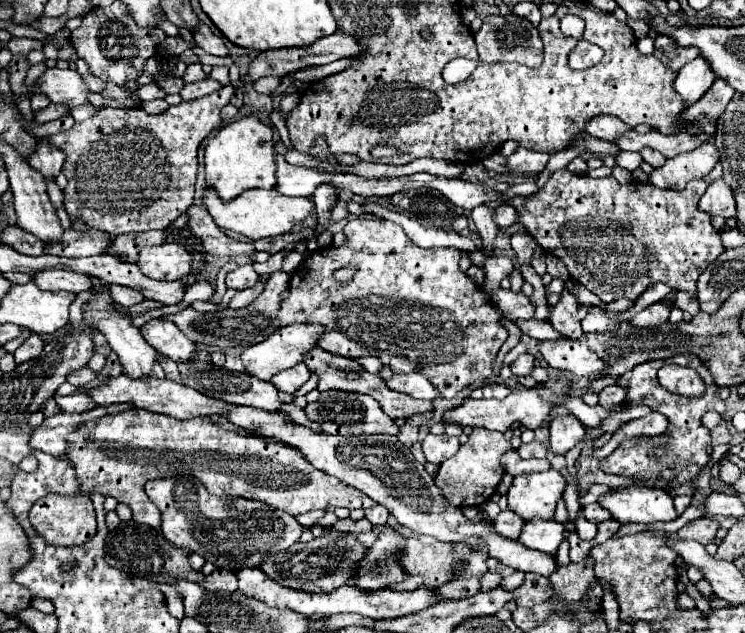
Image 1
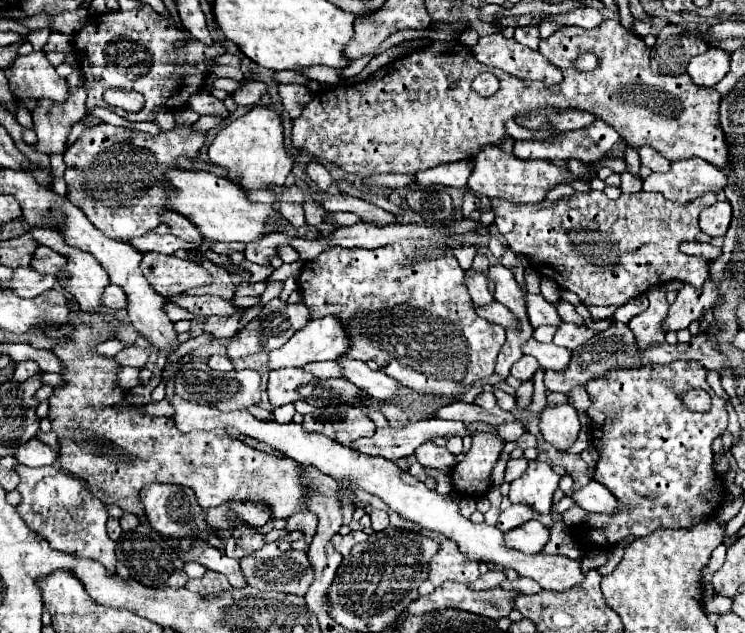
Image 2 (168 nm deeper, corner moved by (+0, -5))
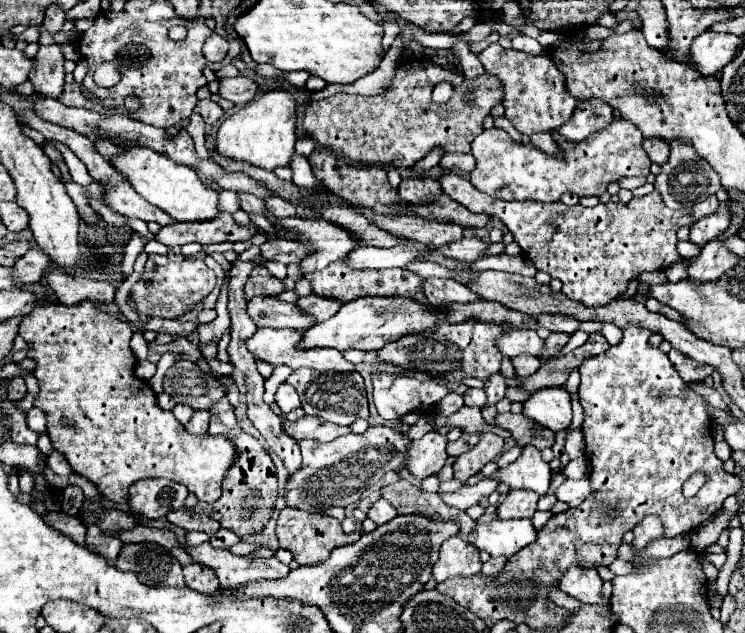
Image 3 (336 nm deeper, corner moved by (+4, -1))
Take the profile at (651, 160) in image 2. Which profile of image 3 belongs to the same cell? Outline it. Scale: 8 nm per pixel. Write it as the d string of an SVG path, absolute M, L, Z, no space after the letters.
M643 139L643 149L649 155L649 159L657 165L665 165L669 159L669 145L659 143L659 139Z

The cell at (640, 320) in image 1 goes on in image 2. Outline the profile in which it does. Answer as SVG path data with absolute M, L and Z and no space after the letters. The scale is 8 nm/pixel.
M711 279L705 281L705 287L701 287L701 291L683 285L675 303L669 307L669 315L663 323L663 329L665 331L687 329L691 321L699 321L707 311L711 311L713 303L717 303L717 287Z

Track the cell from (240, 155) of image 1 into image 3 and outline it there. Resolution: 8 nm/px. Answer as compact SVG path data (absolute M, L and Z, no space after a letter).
M269 91L229 115L215 139L215 151L227 159L247 161L265 171L287 167L295 155L295 99L289 91Z

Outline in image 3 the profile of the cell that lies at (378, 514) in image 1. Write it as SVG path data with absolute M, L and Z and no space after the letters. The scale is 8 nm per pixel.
M379 499L379 501L373 503L373 507L369 509L369 519L373 519L377 525L383 525L383 523L391 521L395 515L397 515L397 513L395 513L393 505L391 505L389 501L385 501L385 499Z

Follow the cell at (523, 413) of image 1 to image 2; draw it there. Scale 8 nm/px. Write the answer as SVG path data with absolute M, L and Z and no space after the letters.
M439 417L425 419L419 423L411 423L405 427L383 427L377 429L371 437L357 439L357 443L351 443L351 449L363 455L373 457L385 457L389 461L397 461L401 457L411 457L413 451L435 437L465 437L465 423L461 421L443 421Z

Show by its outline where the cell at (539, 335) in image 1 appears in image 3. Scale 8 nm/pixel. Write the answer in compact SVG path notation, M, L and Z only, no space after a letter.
M425 279L425 295L431 305L443 307L449 303L475 303L481 301L477 293L453 279Z

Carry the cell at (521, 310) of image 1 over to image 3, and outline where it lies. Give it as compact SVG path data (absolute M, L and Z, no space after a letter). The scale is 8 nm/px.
M539 313L537 323L549 331L563 331L563 333L575 333L579 329L579 321L567 315L547 315L547 313Z

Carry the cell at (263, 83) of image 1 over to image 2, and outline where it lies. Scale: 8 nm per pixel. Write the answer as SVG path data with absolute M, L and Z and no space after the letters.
M245 81L245 83L241 83L241 87L237 89L237 91L233 91L233 101L237 103L237 105L247 105L247 107L251 107L251 105L255 105L255 103L259 103L259 99L261 99L261 95L265 93L265 83L261 83L261 81Z

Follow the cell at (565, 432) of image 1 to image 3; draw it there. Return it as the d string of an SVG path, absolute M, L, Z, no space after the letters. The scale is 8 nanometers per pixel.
M561 387L541 389L523 403L523 413L553 433L567 429L571 425L571 399L569 393Z

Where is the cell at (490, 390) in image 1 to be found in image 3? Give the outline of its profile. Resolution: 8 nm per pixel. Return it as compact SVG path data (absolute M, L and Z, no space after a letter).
M469 389L465 393L465 405L469 405L469 407L483 407L485 403L487 403L485 389Z

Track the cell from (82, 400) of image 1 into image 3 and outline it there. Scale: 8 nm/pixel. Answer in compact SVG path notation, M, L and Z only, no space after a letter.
M31 407L31 409L27 411L27 421L29 421L29 425L31 425L33 431L37 431L37 433L45 433L45 431L47 431L46 415L41 409Z

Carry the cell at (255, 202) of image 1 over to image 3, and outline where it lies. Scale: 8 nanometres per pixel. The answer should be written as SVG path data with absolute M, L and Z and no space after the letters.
M125 147L129 155L123 155L117 159L117 171L129 179L133 189L151 205L163 209L169 213L175 221L209 221L219 217L219 189L213 189L205 181L199 179L199 175L189 169L173 163L171 159L165 159L163 155L157 155L155 151L149 151L147 147Z

